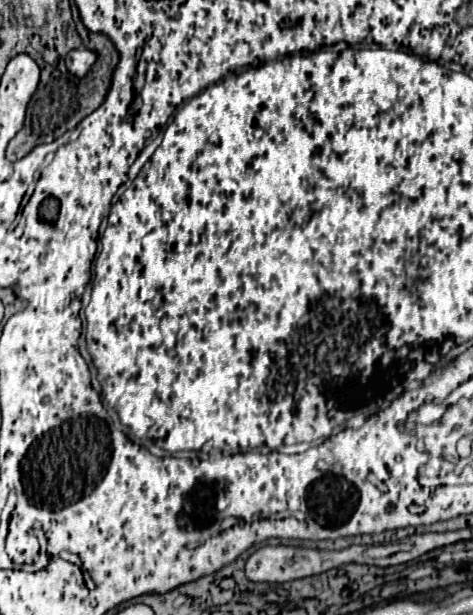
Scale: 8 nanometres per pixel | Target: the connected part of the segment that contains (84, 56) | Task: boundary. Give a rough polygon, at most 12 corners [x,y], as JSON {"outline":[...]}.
{"outline":[[74,49],[66,55],[66,67],[84,77],[96,61],[96,53]]}

